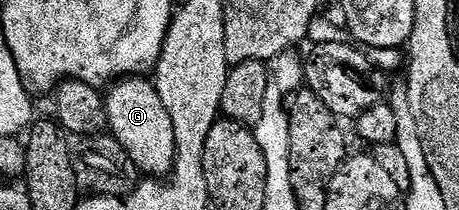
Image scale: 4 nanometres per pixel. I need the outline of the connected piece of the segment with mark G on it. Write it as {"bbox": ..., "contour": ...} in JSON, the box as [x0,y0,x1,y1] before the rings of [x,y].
{"bbox":[106,76,176,176],"contour":[[[129,76],[119,79],[112,88],[106,94],[108,125],[134,164],[148,176],[166,176],[175,171],[176,120],[166,110],[166,104],[162,104],[155,81],[144,76]]]}

